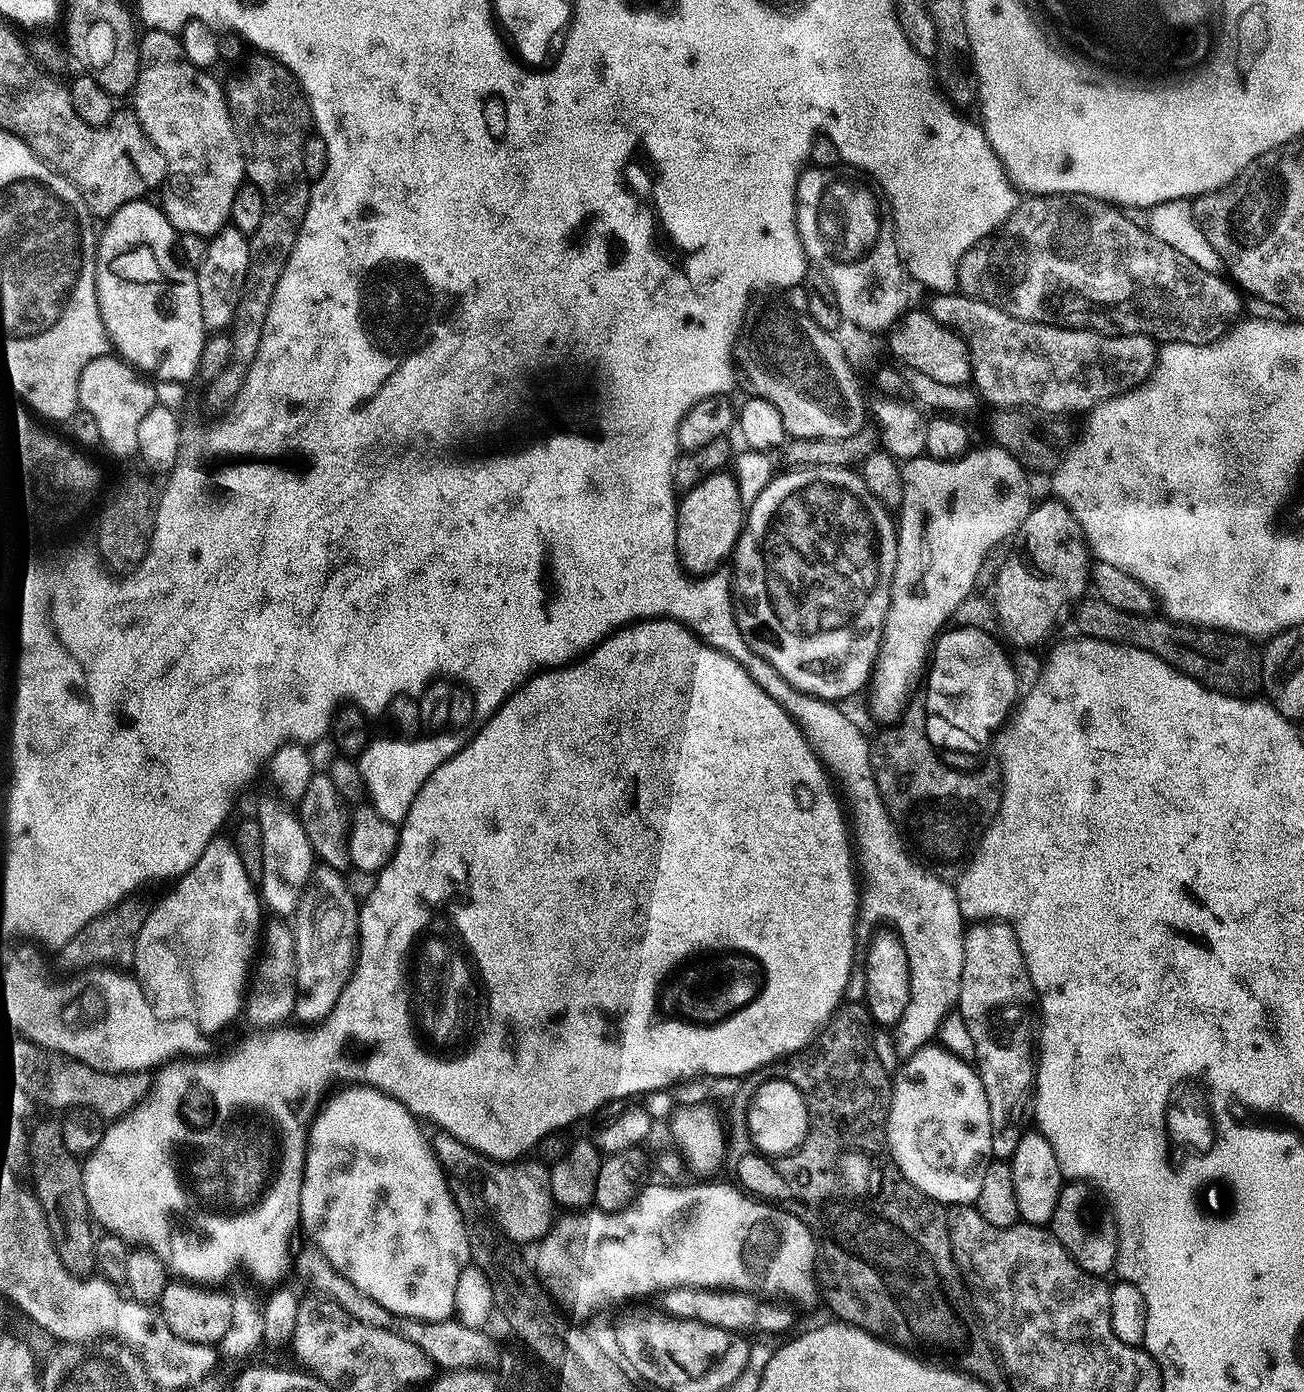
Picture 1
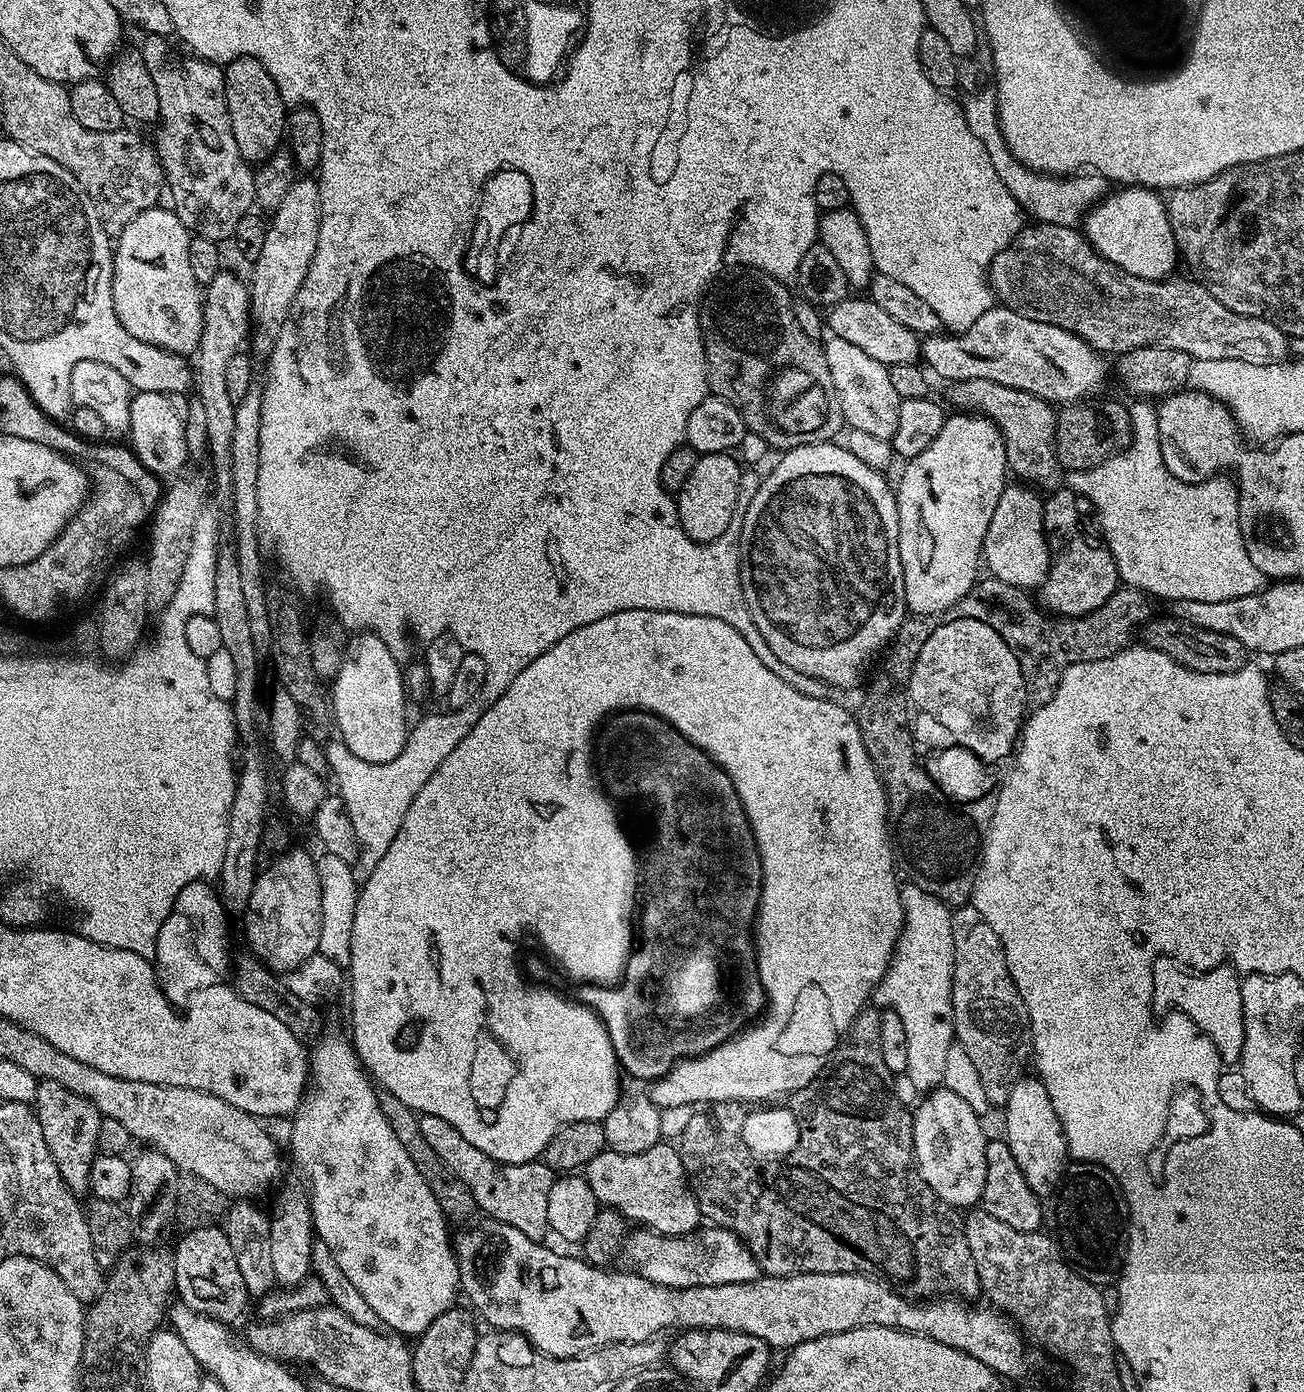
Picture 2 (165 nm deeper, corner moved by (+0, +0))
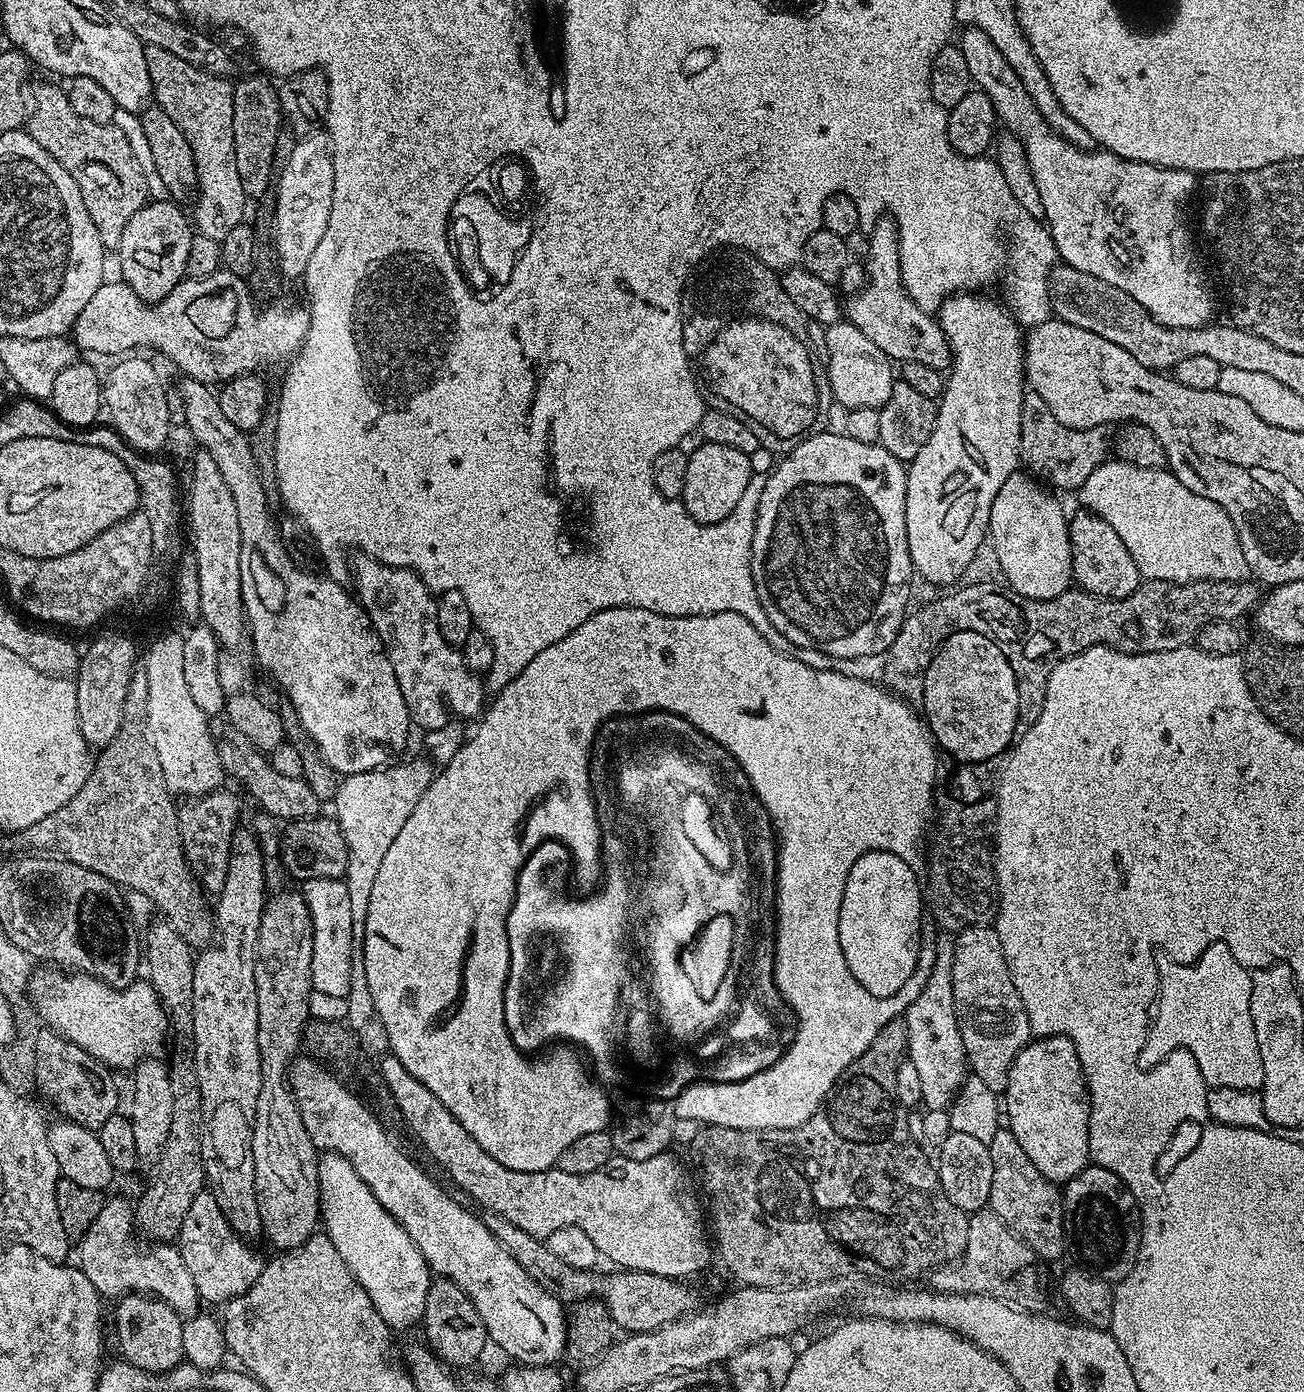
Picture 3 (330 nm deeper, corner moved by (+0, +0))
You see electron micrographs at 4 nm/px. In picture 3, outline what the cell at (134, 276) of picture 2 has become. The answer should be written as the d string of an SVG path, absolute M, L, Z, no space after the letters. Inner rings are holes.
M153 199L144 205L122 230L122 242L118 249L123 283L129 284L140 300L155 302L166 298L174 286L185 279L187 255L194 235L193 225L184 217L179 203L171 199ZM156 200L156 201L155 201ZM124 275L124 276L123 276Z

